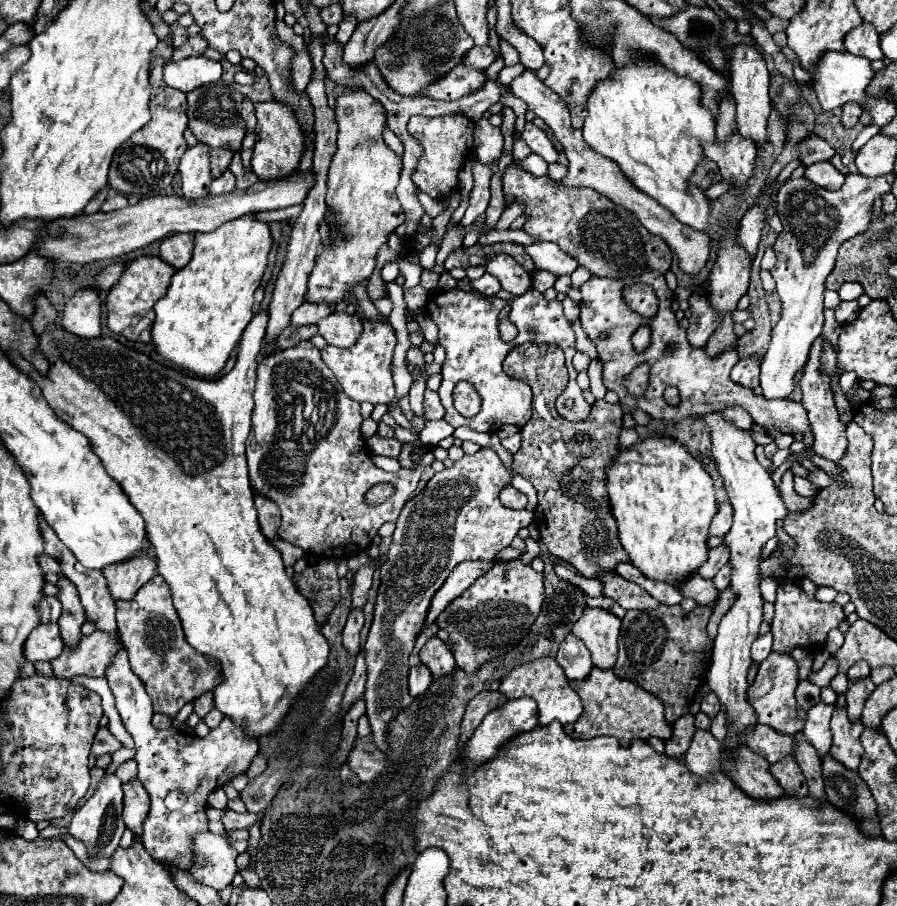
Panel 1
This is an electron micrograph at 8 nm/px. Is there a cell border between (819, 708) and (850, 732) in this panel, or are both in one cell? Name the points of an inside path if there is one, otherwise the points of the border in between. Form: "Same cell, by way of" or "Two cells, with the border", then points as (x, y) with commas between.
Two cells, with the border (829, 754), (832, 746), (832, 732), (830, 729), (830, 723), (833, 715), (834, 706)

